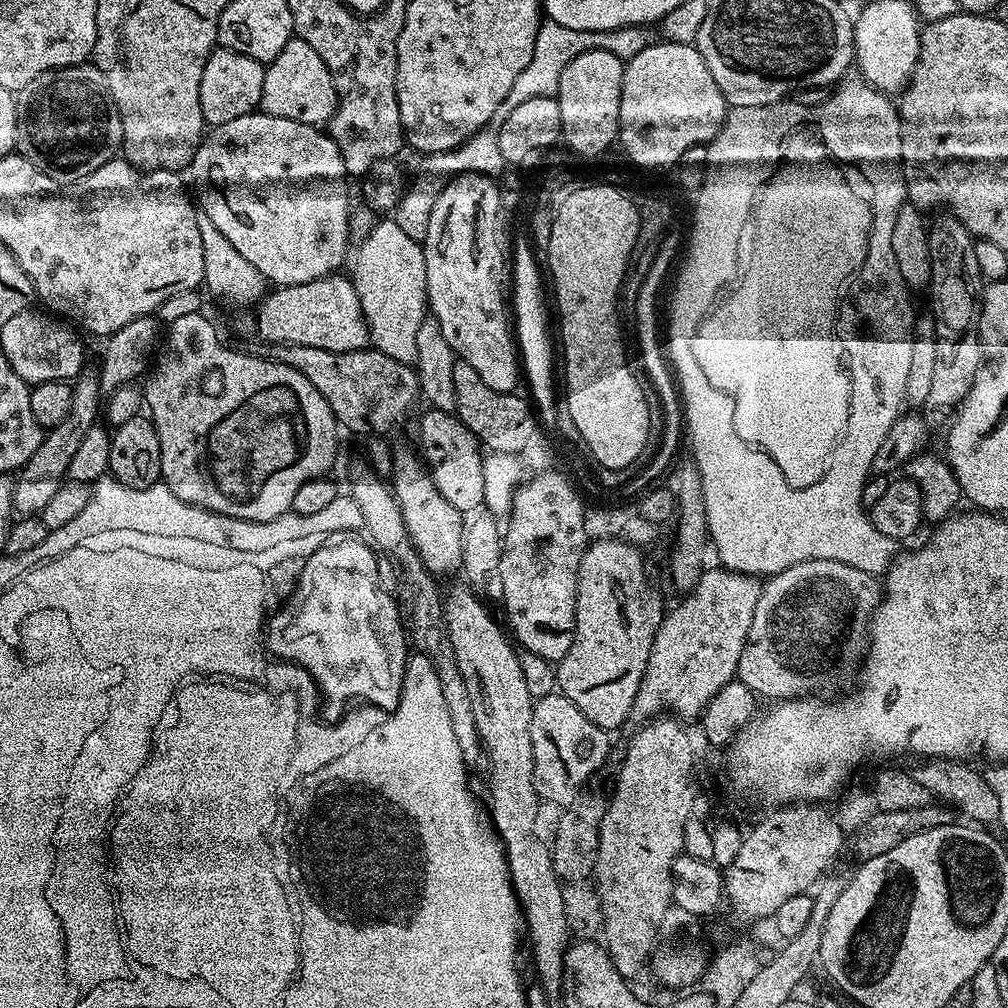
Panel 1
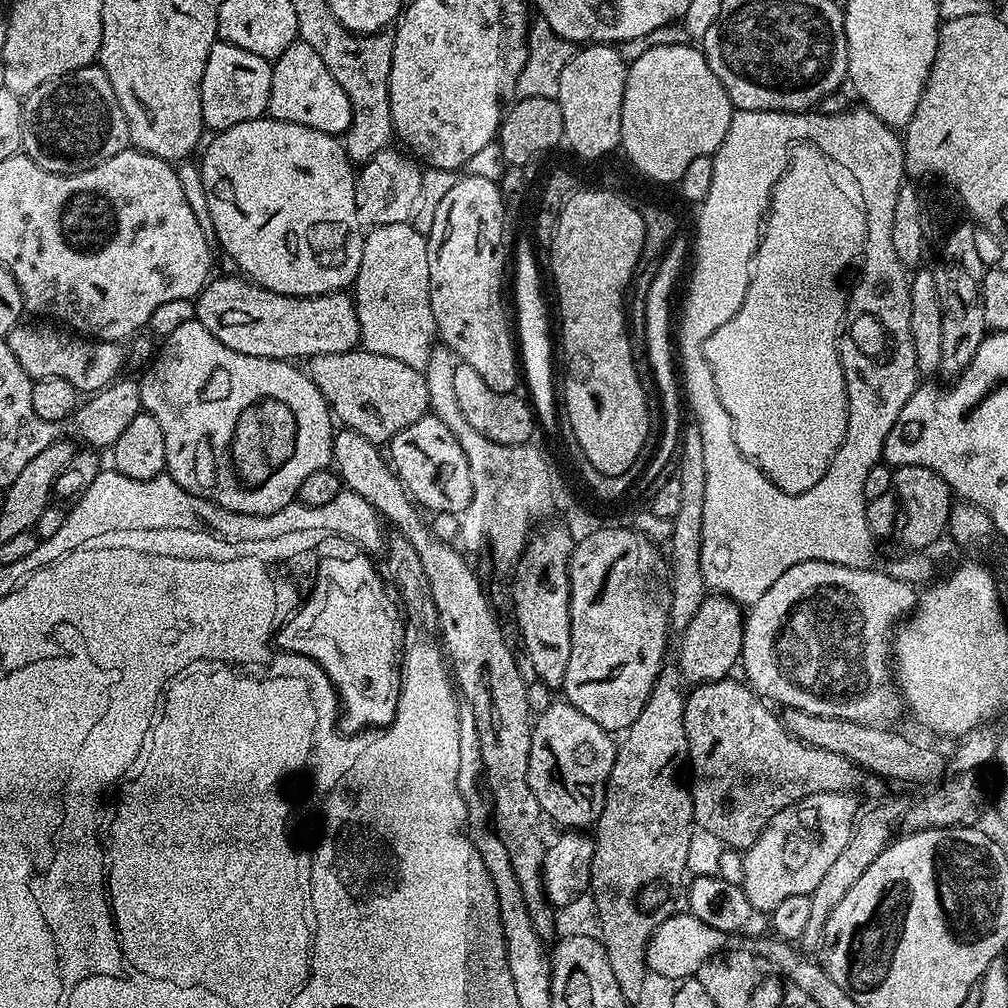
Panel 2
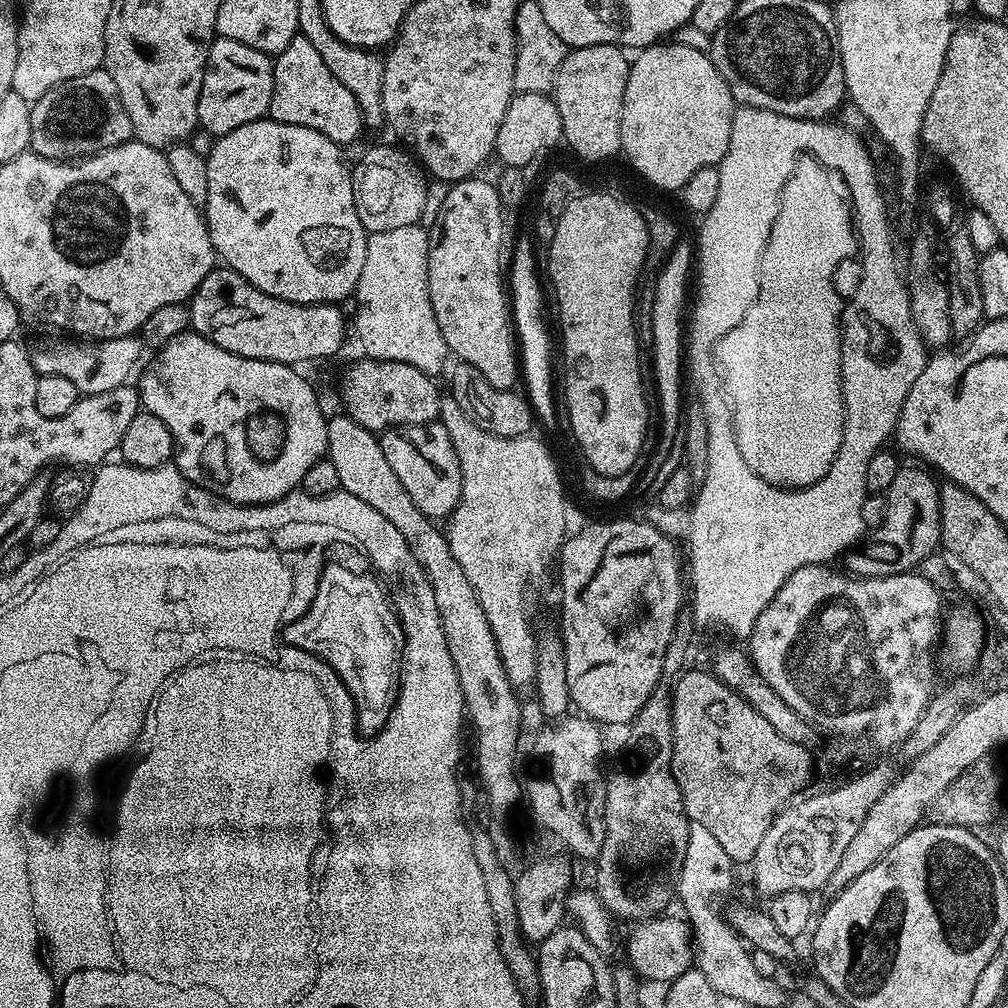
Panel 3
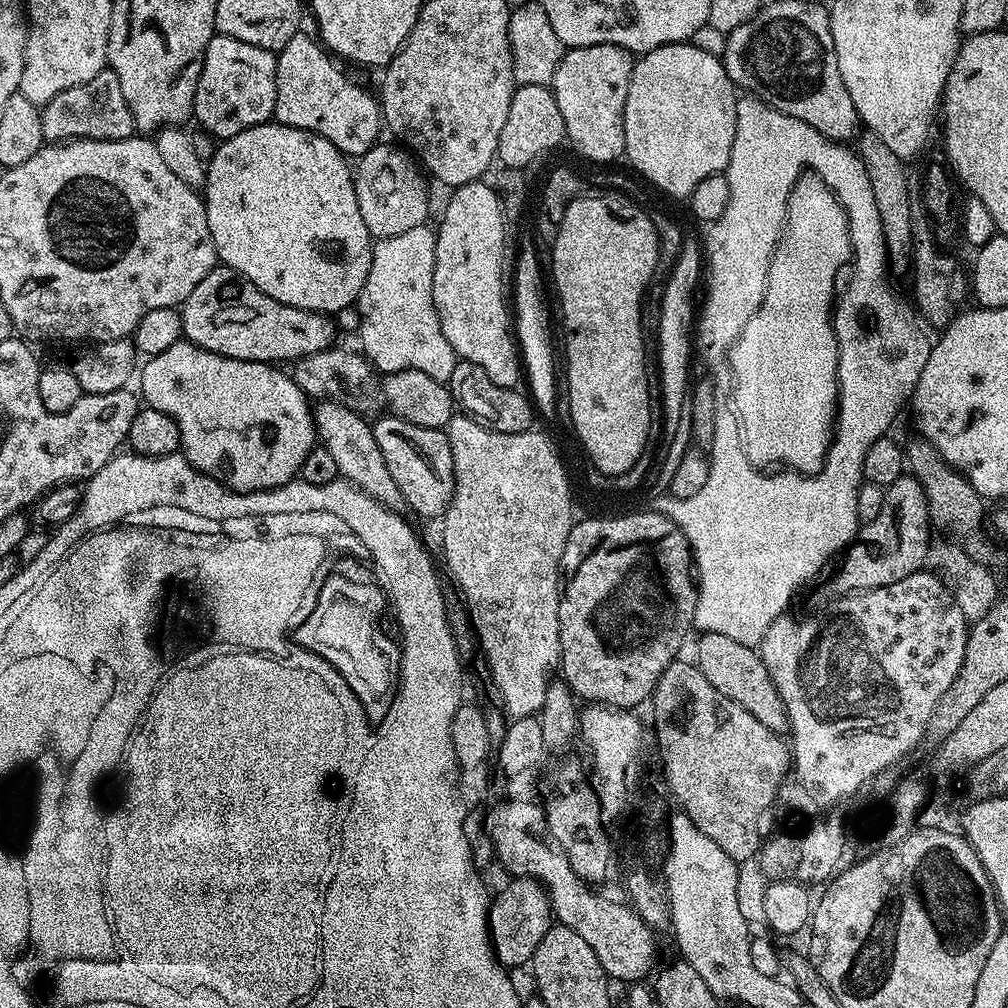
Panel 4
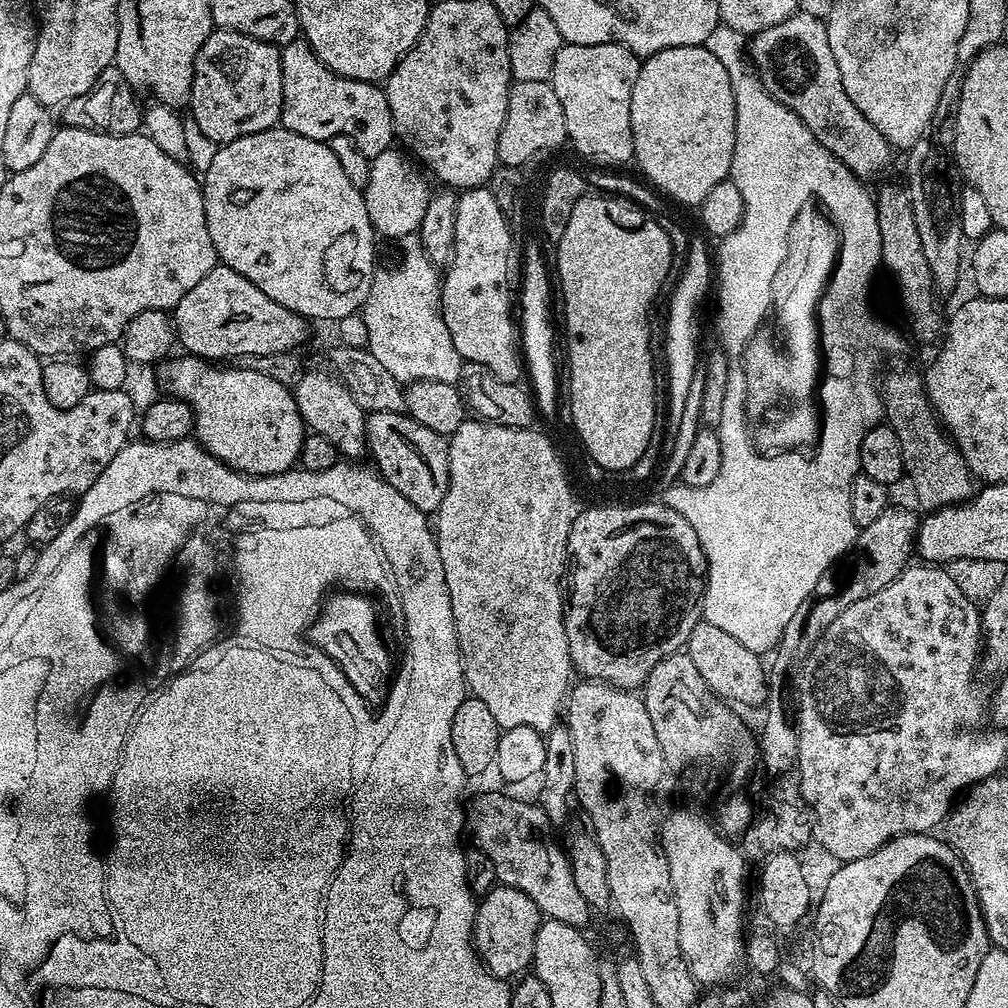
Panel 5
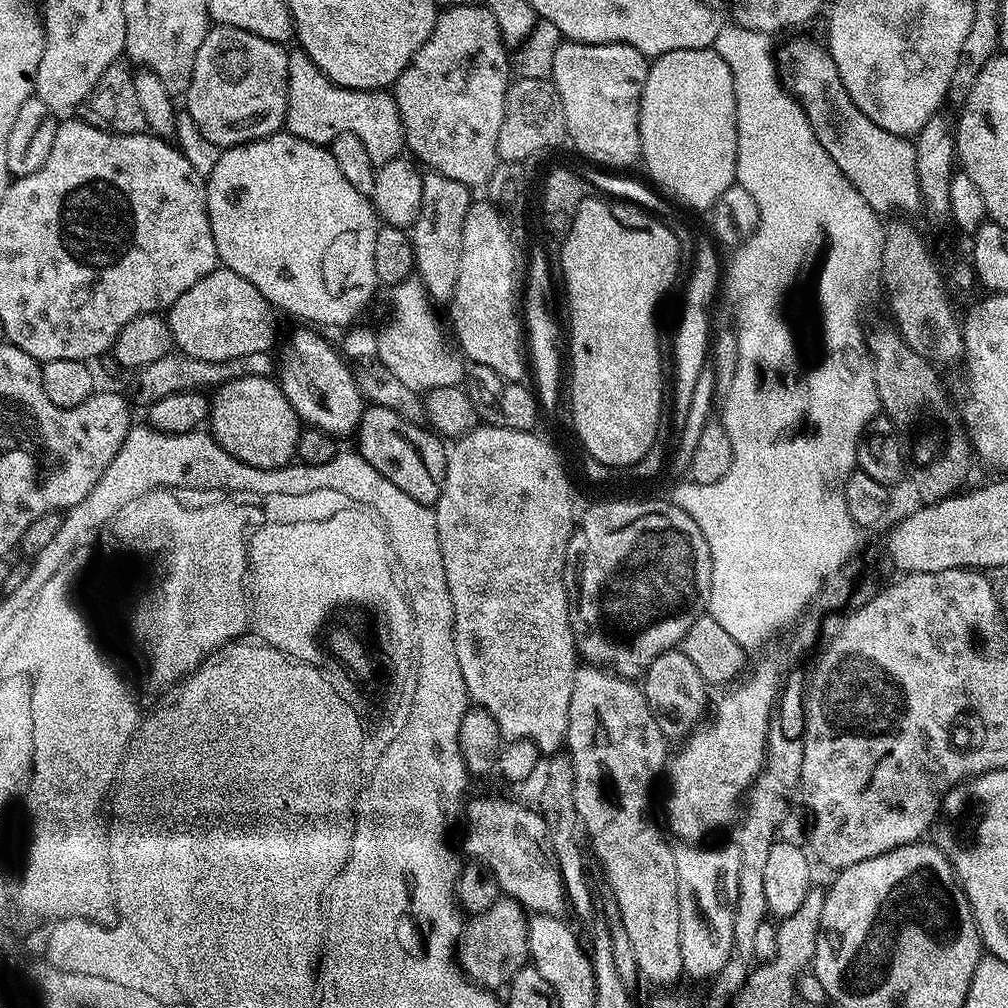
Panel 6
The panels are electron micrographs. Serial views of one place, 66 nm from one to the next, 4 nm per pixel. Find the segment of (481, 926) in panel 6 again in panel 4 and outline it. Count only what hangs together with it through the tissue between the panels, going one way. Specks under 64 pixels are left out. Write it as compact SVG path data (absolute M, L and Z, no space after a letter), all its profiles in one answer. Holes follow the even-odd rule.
M517 876L500 893L491 897L488 906L488 928L493 952L501 965L514 968L527 965L542 938L554 926L551 898L539 880Z

